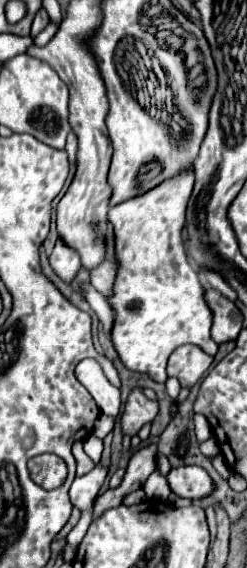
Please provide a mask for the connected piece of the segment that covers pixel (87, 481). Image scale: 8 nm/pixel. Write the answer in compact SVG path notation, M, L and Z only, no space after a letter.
M97 463L87 475L75 477L75 481L73 481L73 485L71 485L71 491L69 491L71 501L73 501L73 505L81 511L79 523L71 529L71 533L69 533L69 537L67 537L67 541L69 541L71 545L79 545L81 539L83 539L83 535L87 533L87 529L89 529L89 525L91 525L91 519L93 519L93 503L95 503L101 487L103 487L103 483L105 483L107 471L109 471L109 467Z

